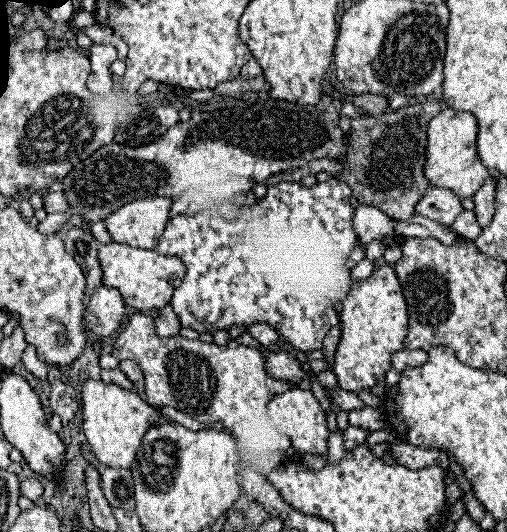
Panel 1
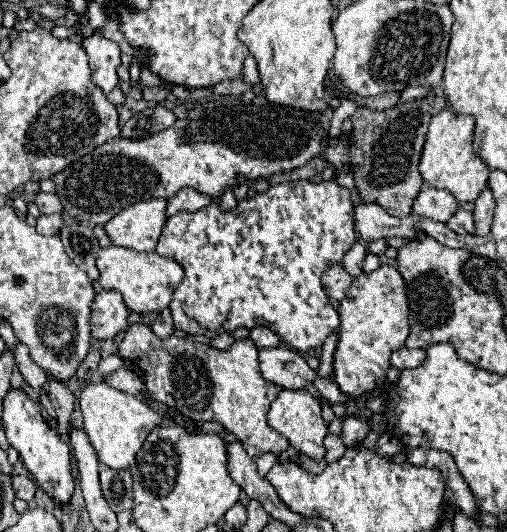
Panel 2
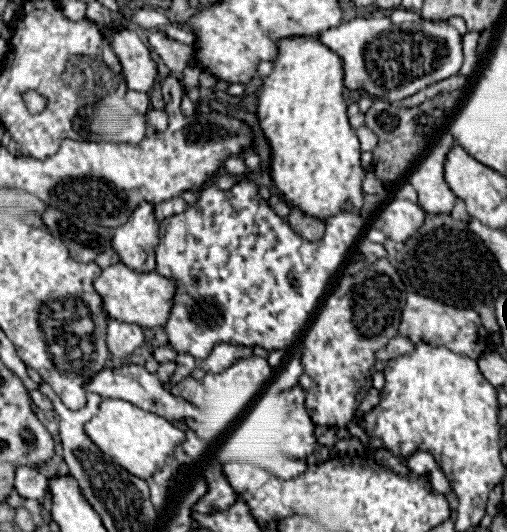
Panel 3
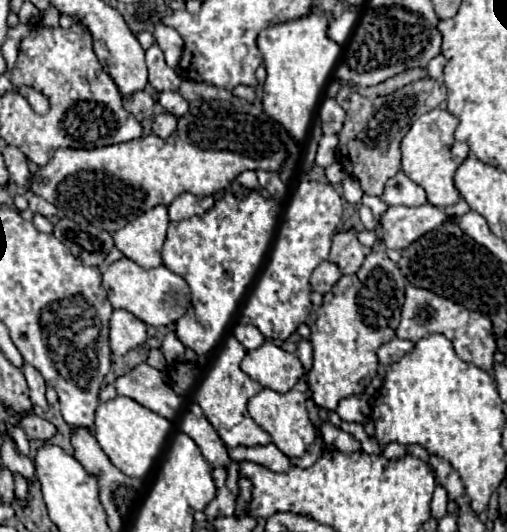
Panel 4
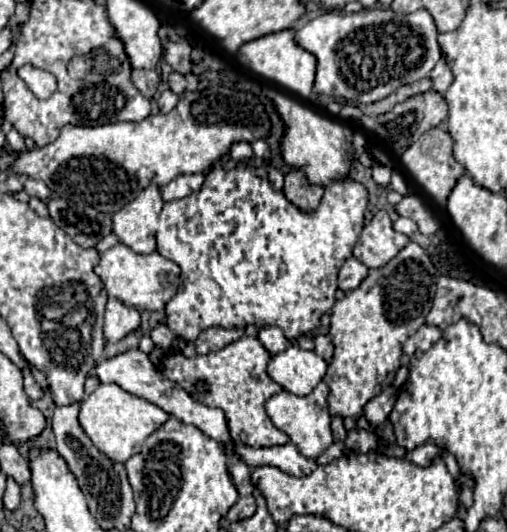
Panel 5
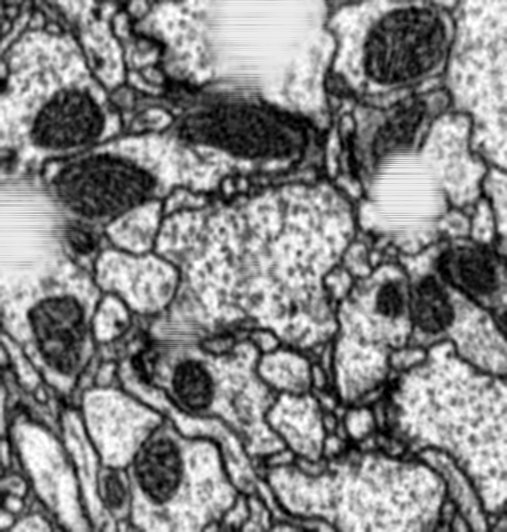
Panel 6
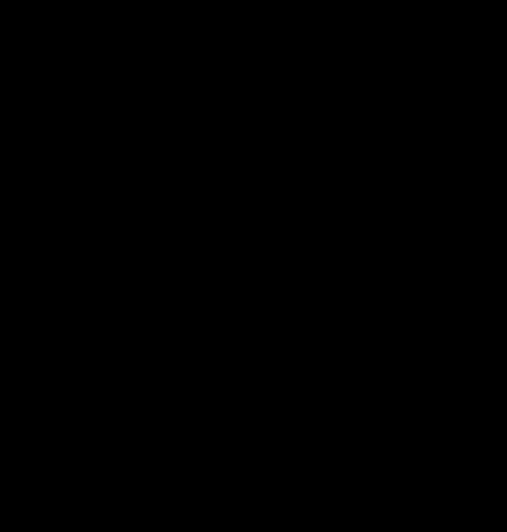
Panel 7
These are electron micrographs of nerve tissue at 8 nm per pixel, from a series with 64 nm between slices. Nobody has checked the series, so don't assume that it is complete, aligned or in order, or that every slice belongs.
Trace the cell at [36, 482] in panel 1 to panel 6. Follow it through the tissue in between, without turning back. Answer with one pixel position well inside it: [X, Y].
[14, 484]

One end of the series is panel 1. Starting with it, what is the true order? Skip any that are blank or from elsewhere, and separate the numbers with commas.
1, 2, 6, 4, 5, 3

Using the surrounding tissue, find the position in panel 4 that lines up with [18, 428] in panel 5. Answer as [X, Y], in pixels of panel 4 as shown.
[29, 438]

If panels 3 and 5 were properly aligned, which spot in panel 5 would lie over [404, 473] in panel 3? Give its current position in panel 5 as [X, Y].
[418, 471]

